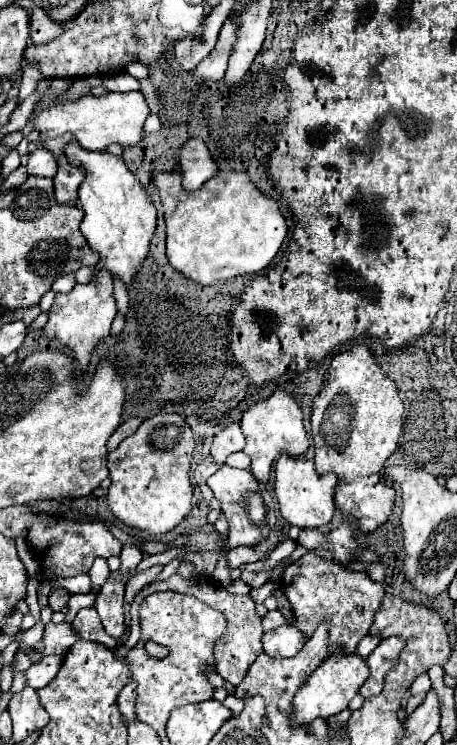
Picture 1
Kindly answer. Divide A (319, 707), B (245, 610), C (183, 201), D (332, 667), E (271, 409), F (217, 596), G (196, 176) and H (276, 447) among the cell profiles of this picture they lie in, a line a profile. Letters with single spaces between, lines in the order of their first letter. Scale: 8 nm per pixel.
A D
B F
C
E H
G

